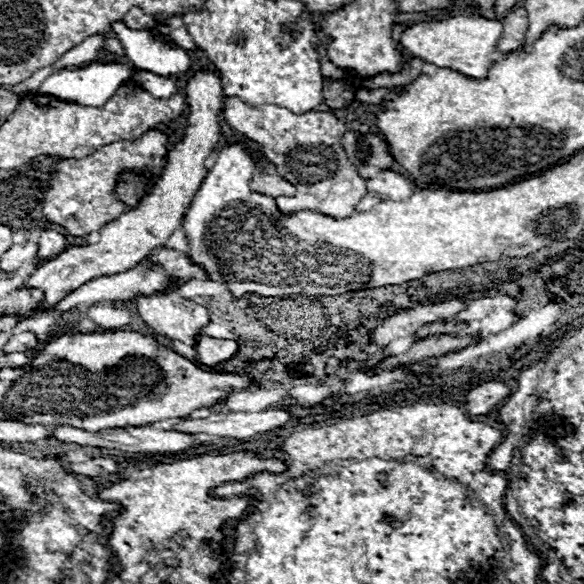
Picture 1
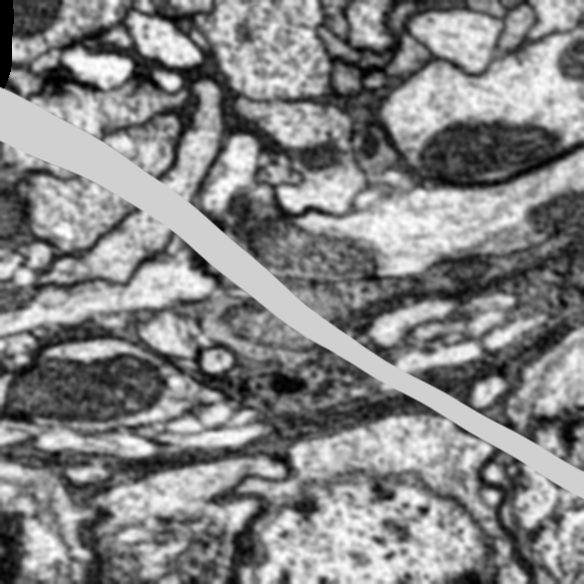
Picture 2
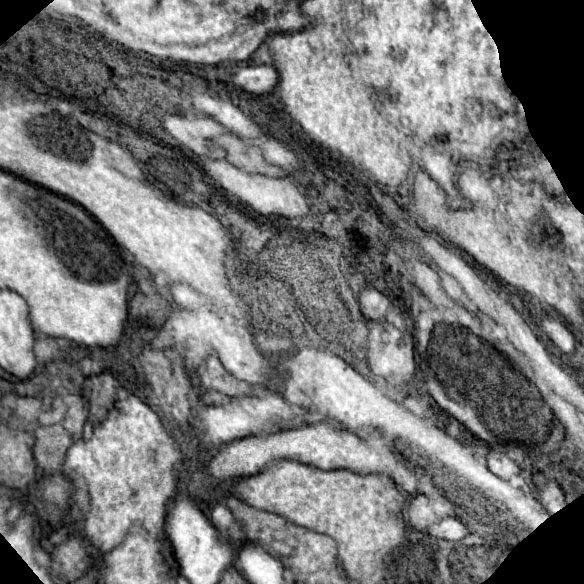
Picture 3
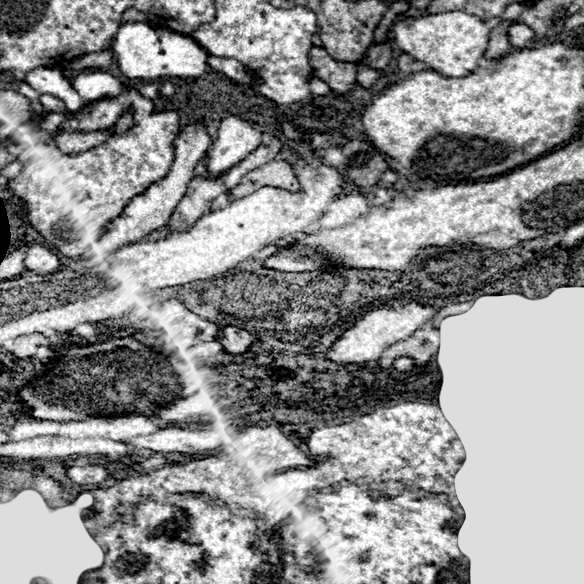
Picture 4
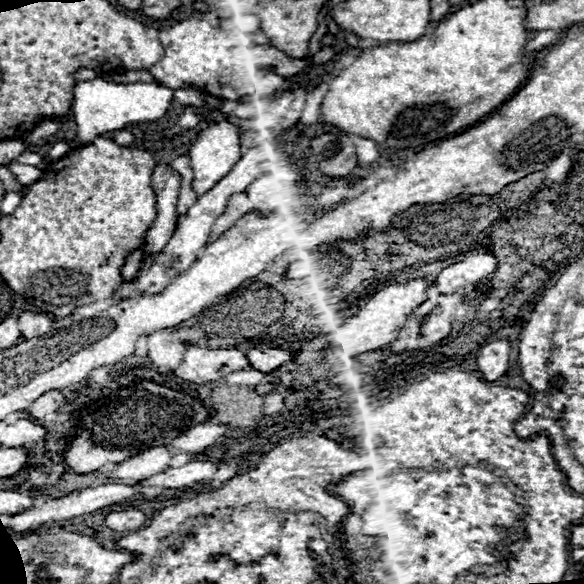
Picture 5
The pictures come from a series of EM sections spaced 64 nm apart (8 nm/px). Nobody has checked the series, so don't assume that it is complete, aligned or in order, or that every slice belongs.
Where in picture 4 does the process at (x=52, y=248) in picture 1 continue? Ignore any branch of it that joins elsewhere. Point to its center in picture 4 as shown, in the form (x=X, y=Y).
(x=39, y=260)

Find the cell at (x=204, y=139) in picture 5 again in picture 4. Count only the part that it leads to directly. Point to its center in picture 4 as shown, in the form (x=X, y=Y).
(x=238, y=138)

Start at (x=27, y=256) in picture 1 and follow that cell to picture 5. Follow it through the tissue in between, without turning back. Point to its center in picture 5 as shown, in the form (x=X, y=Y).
(x=8, y=333)

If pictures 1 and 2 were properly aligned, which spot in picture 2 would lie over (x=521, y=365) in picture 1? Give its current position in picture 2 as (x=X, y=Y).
(x=525, y=358)

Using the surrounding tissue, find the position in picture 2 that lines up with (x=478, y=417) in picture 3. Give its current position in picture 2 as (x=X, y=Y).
(x=74, y=357)

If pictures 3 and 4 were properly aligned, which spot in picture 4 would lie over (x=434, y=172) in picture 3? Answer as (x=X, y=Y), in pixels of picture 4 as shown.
(x=287, y=473)

